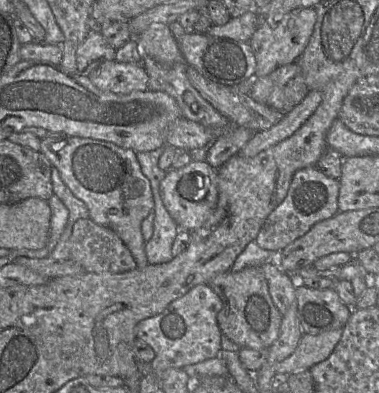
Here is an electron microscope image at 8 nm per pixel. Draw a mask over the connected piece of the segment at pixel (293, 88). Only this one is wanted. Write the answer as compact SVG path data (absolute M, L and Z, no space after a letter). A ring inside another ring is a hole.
M296 62L279 66L268 76L273 81L273 89L267 105L282 113L294 108L309 91Z

